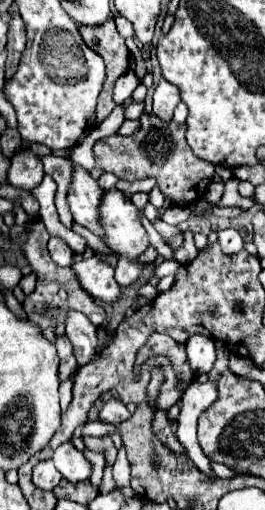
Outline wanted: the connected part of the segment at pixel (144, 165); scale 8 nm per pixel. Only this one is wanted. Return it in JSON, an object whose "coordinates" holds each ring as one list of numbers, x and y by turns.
{"coordinates":[[144,113,140,121,142,121,142,129,130,137,110,135,96,141,94,145,96,167,110,171,124,181,154,177,162,193,170,197,172,203,176,205,190,205,192,201,198,201,200,183,204,181,204,189,210,185,214,175,214,165,198,159,192,153,192,149,184,139,186,125,178,125,174,121,164,123,156,115,148,115,148,113]]}

